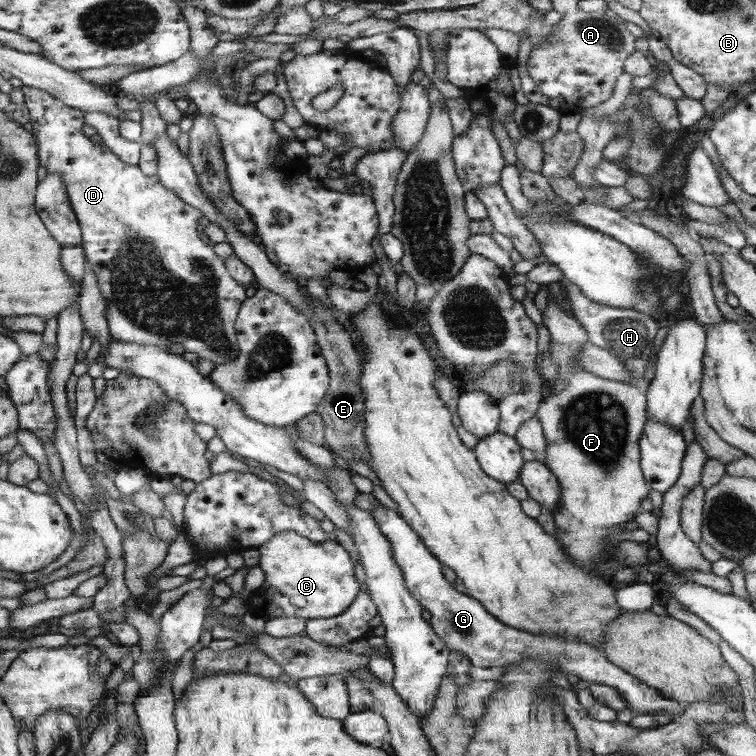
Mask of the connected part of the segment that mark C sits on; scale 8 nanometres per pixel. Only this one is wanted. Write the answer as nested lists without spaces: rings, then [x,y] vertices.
[[[292,530],[276,534],[266,544],[257,548],[260,552],[257,564],[265,572],[265,581],[262,585],[261,608],[253,609],[253,613],[264,620],[278,617],[296,617],[304,620],[318,618],[332,618],[342,614],[359,596],[360,584],[354,578],[354,561],[350,554],[342,548],[338,541],[324,541],[314,543],[303,535]]]

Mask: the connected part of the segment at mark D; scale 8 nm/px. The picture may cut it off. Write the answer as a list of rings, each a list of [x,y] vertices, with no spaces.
[[[26,86],[21,87],[25,98],[25,105],[29,108],[30,122],[33,124],[33,133],[39,139],[39,157],[43,163],[47,174],[59,174],[65,184],[66,193],[70,205],[75,212],[78,224],[81,228],[81,247],[83,254],[90,266],[91,270],[96,273],[98,286],[101,290],[101,295],[107,300],[105,317],[109,331],[114,340],[124,341],[127,343],[140,343],[141,345],[154,345],[168,347],[170,344],[183,344],[185,352],[196,352],[199,358],[209,358],[215,365],[223,365],[229,363],[239,356],[238,331],[235,329],[235,322],[238,320],[239,310],[243,306],[243,302],[247,300],[246,289],[243,283],[236,282],[232,278],[230,271],[227,269],[225,259],[214,254],[214,249],[208,244],[204,244],[204,240],[200,238],[198,230],[196,230],[196,218],[202,218],[203,212],[184,203],[184,200],[178,200],[175,191],[170,192],[168,187],[165,187],[160,182],[158,176],[146,175],[140,170],[139,166],[130,166],[126,162],[122,162],[118,155],[112,154],[106,146],[96,146],[90,138],[86,138],[82,134],[82,126],[84,126],[85,112],[76,110],[75,107],[70,107],[55,95],[48,94],[48,91],[38,90],[36,87]]]

